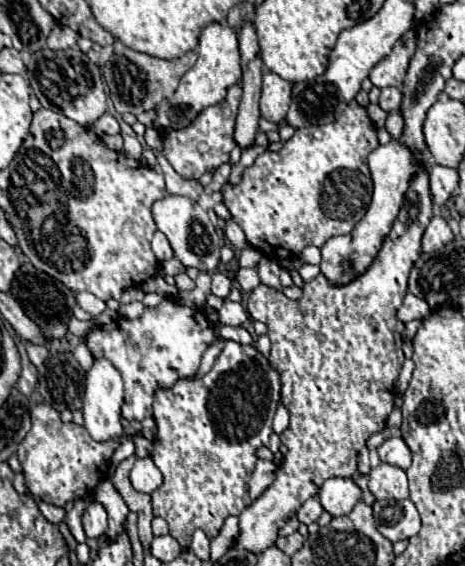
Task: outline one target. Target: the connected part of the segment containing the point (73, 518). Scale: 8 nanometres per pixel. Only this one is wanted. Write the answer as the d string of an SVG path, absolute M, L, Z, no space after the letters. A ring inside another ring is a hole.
M84 498L76 500L73 510L67 512L67 516L65 516L65 524L69 526L69 530L71 530L71 534L75 536L77 542L85 542L85 540L87 540L87 536L85 536L85 532L83 532L81 517L85 508L89 505L89 502L89 500Z

